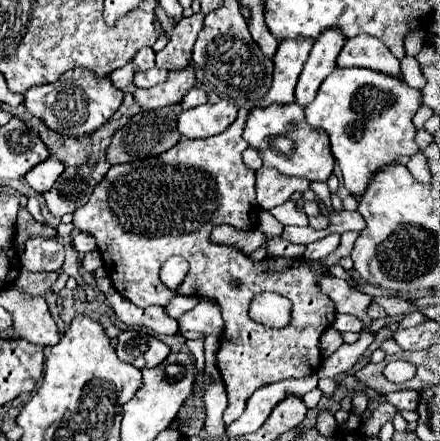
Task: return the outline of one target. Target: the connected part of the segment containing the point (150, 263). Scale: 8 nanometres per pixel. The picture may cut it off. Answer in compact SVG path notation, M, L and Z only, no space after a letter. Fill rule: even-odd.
M293 38L293 40L281 40L277 54L273 58L275 62L275 72L273 72L273 86L267 92L265 100L259 100L257 104L243 104L239 110L237 120L221 134L205 138L205 140L179 140L171 150L155 156L155 158L145 158L129 164L117 164L111 166L105 178L97 184L93 190L93 196L89 198L87 204L77 208L73 212L73 226L77 232L87 232L97 240L107 276L111 278L115 290L137 304L139 308L147 308L153 304L167 306L173 294L189 294L189 296L205 296L213 298L219 302L223 320L225 320L225 330L221 334L219 342L219 352L217 352L217 368L221 372L221 378L227 388L227 398L229 404L225 408L223 420L225 424L235 422L243 410L247 398L261 386L285 380L285 378L301 378L301 376L311 376L317 372L321 366L321 352L319 352L319 338L321 334L333 324L335 320L335 304L321 294L317 286L317 274L299 258L299 260L289 260L289 258L265 258L261 262L253 262L247 258L241 250L231 248L231 246L217 246L209 242L209 234L213 226L217 224L231 224L239 226L241 230L251 230L257 226L257 214L259 214L259 204L255 200L255 172L249 170L243 160L241 152L247 148L245 140L241 138L245 118L251 108L255 106L269 106L269 104L291 104L295 100L293 90L297 84L297 78L309 58L309 52L313 48L313 38ZM169 256L181 256L189 262L189 274L185 276L183 284L173 292L169 290L161 280L159 280L159 270L163 262ZM231 280L239 280L241 286L233 290L229 286ZM259 292L275 292L291 300L291 322L285 328L269 328L265 324L259 324L249 318L249 304Z

